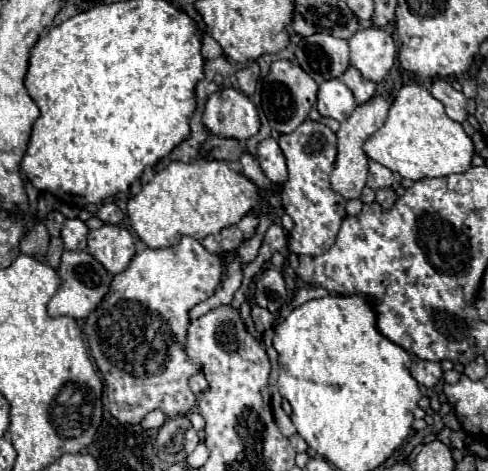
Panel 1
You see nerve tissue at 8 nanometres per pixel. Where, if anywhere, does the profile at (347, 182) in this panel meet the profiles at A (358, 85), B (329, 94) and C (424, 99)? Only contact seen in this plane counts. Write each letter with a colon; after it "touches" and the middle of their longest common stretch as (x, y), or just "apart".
A: touches (366, 101)
B: touches (350, 114)
C: touches (376, 131)

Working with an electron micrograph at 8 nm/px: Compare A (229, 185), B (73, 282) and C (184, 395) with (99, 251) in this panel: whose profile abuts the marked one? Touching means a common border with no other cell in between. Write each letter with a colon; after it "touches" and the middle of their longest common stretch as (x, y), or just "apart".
A: touches (131, 231)
B: touches (99, 262)
C: touches (126, 267)

